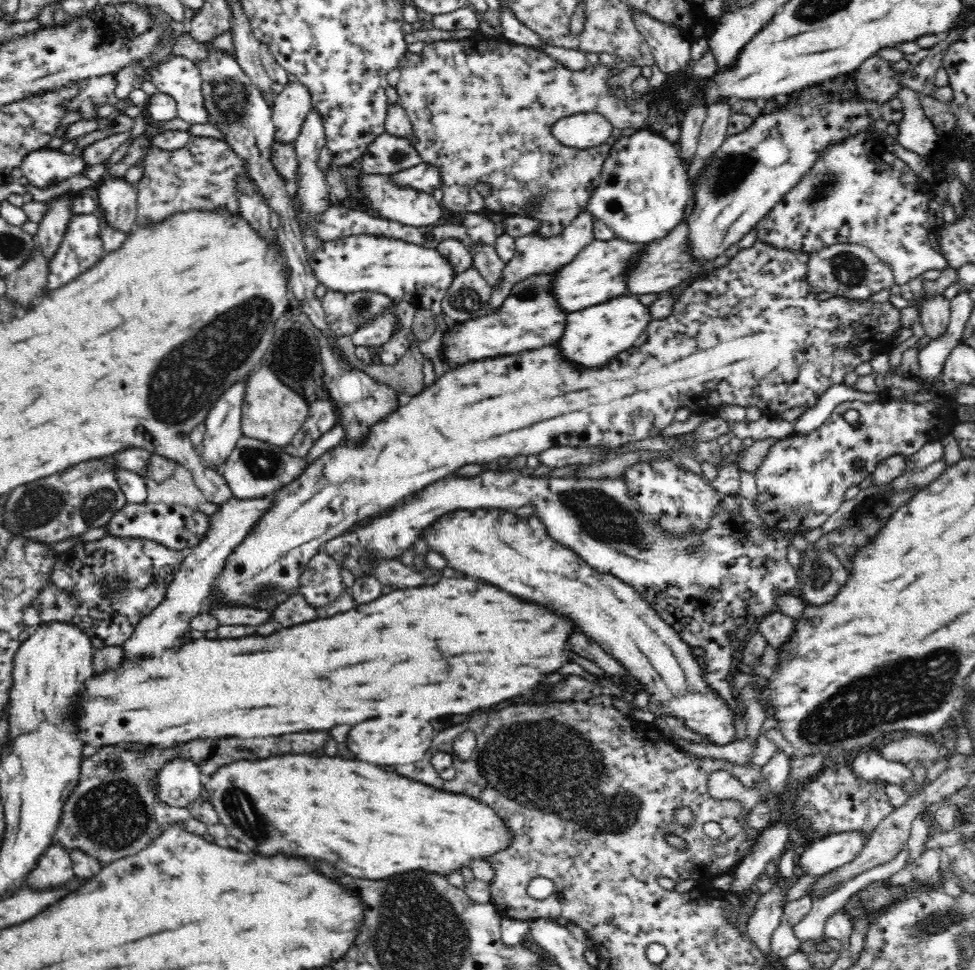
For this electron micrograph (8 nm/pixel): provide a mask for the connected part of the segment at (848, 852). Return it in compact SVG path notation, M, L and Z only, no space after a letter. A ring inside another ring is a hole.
M842 833L815 840L801 854L797 876L822 877L852 862L865 847L867 838L860 833Z

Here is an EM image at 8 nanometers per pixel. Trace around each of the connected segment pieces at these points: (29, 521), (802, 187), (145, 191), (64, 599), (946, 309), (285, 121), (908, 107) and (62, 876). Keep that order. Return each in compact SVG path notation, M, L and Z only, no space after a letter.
M114 458L92 459L76 464L62 472L46 478L39 478L34 482L18 485L4 499L4 528L10 530L12 535L22 535L28 539L52 544L71 536L81 535L90 528L100 528L110 522L110 518L128 503L120 483L116 479L114 470L118 467Z
M864 129L853 134L852 137L846 137L843 141L831 144L827 149L824 149L823 153L820 153L815 160L811 170L795 184L791 191L784 194L782 200L755 226L757 241L775 246L778 250L798 250L810 255L836 243L861 244L869 248L878 258L890 266L893 270L896 285L906 284L906 282L910 282L910 280L924 274L927 270L944 270L948 266L947 260L944 253L937 253L936 250L932 249L932 232L936 229L933 229L928 222L928 196L932 184L924 181L924 178L918 177L906 162L885 149L884 140L876 140L876 138L868 137L868 135L868 131Z
M194 137L178 150L160 150L150 146L143 159L143 175L137 182L137 217L135 226L155 225L165 221L171 214L186 211L215 211L222 209L224 213L238 213L235 178L247 174L247 164L242 160L224 140L213 137Z
M106 534L98 540L79 542L57 555L48 578L50 582L40 590L32 606L38 610L41 623L60 620L79 626L89 636L94 651L122 644L130 638L135 626L165 600L168 585L180 570L180 564L186 555L184 550L172 550L142 537L116 537Z
M940 293L924 297L917 302L919 320L926 331L926 336L932 340L940 338L950 325L951 306L950 300Z
M298 81L288 82L283 91L274 96L272 118L275 140L283 144L293 143L312 108L308 89Z
M907 86L898 90L897 97L903 104L904 118L899 124L897 141L906 150L930 156L942 137L934 132L934 125L925 116L916 93Z
M52 845L40 858L37 868L28 876L24 886L32 889L57 889L75 878L68 851Z

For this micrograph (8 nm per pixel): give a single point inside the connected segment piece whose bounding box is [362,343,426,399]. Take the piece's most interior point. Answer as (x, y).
(406, 377)

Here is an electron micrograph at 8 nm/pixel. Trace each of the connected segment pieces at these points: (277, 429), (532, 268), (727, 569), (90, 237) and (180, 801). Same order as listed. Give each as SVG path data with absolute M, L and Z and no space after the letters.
M261 365L254 374L250 373L246 382L246 396L242 403L241 431L243 436L258 439L276 446L288 446L294 435L308 418L308 402L289 388L268 366Z
M584 210L555 237L544 238L540 237L538 233L532 233L515 239L514 256L504 266L501 281L497 284L497 288L492 289L490 300L488 300L490 310L495 311L500 308L516 282L522 282L522 280L526 280L530 276L538 276L538 274L552 274L572 262L576 255L595 239L593 220L594 216Z
M491 467L474 477L451 475L441 478L397 503L389 514L374 517L357 530L348 530L329 540L323 544L322 551L355 577L373 575L368 554L375 558L399 558L416 539L421 538L421 532L436 523L443 514L460 509L512 509L526 504L535 506L534 512L546 525L550 537L578 553L578 556L592 568L603 573L611 573L635 587L643 596L643 600L648 602L691 648L704 648L705 655L701 659L705 669L704 680L727 702L730 710L738 708L732 695L732 684L728 682L734 658L732 636L744 622L754 626L764 616L777 609L779 597L789 593L796 586L799 574L786 557L790 537L776 529L762 531L760 526L754 525L742 515L732 513L724 504L715 506L709 527L703 533L672 537L666 529L644 517L644 513L640 512L640 505L636 504L636 499L628 493L628 485L622 477L532 477L522 476L518 470Z
M73 214L68 222L64 238L54 253L53 259L48 265L48 282L47 290L56 290L60 286L67 285L80 274L94 266L103 255L104 250L103 239L100 234L100 221L98 214Z
M190 757L166 761L157 774L156 797L168 806L190 806L202 791L204 775Z

